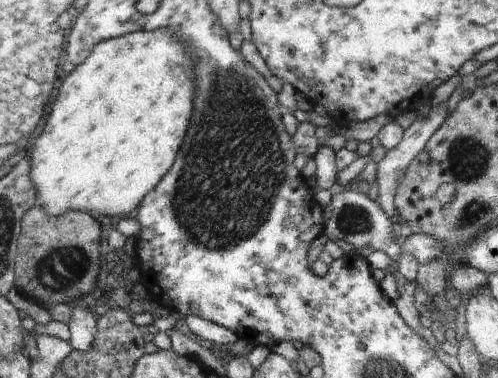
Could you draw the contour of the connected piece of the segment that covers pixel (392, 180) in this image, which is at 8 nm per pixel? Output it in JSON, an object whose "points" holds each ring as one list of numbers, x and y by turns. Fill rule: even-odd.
{"points":[[442,102,430,107,428,113,418,115,414,122,404,130,400,143,394,149,388,150,386,157,377,163,376,183,378,183,382,208,390,219,396,214,395,204,393,203,395,193,397,192,396,186,398,186,396,181,398,181,398,178,402,178,410,162,425,148,426,142,445,122,447,112,447,104]]}

